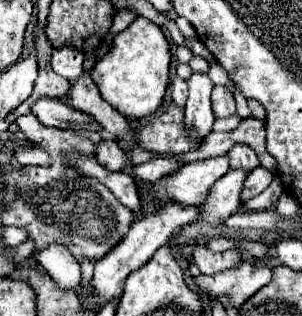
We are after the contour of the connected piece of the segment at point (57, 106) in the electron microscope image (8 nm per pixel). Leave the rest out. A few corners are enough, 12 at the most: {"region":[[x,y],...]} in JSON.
{"region":[[42,98],[32,106],[46,126],[68,130],[70,124],[94,122],[92,116]]}

